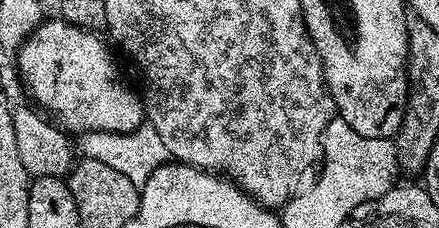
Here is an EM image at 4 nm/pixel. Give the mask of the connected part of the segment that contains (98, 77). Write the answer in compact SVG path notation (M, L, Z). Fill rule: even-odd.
M45 19L16 51L16 69L24 88L38 101L46 114L70 135L83 133L130 133L146 120L142 98L137 97L121 82L113 66L114 50L100 41L96 32L80 29L60 19Z

